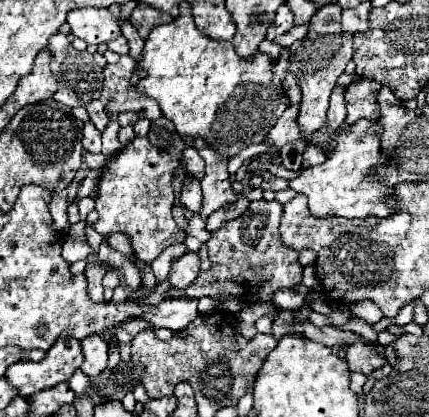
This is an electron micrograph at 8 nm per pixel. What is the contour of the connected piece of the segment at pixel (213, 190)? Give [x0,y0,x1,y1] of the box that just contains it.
[192,140,236,220]

